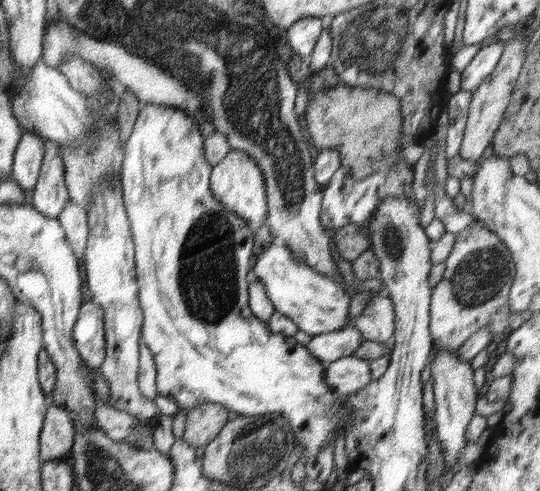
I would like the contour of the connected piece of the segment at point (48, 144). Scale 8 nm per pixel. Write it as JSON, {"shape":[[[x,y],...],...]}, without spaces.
{"shape":[[[49,139],[44,140],[44,157],[37,184],[33,188],[32,207],[42,215],[56,219],[70,196],[65,184],[65,167],[60,148]]]}

